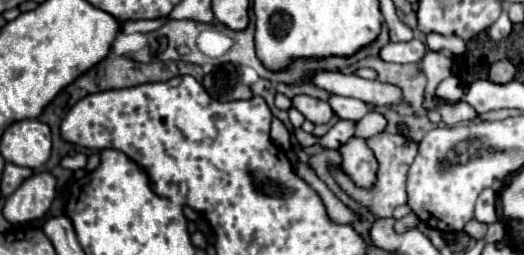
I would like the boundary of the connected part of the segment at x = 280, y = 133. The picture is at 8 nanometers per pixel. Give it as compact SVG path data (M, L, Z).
M275 118L275 122L271 124L271 138L273 138L273 142L277 146L281 146L283 150L289 150L289 146L291 146L291 134L289 134L289 130L285 128L285 124L279 118Z

